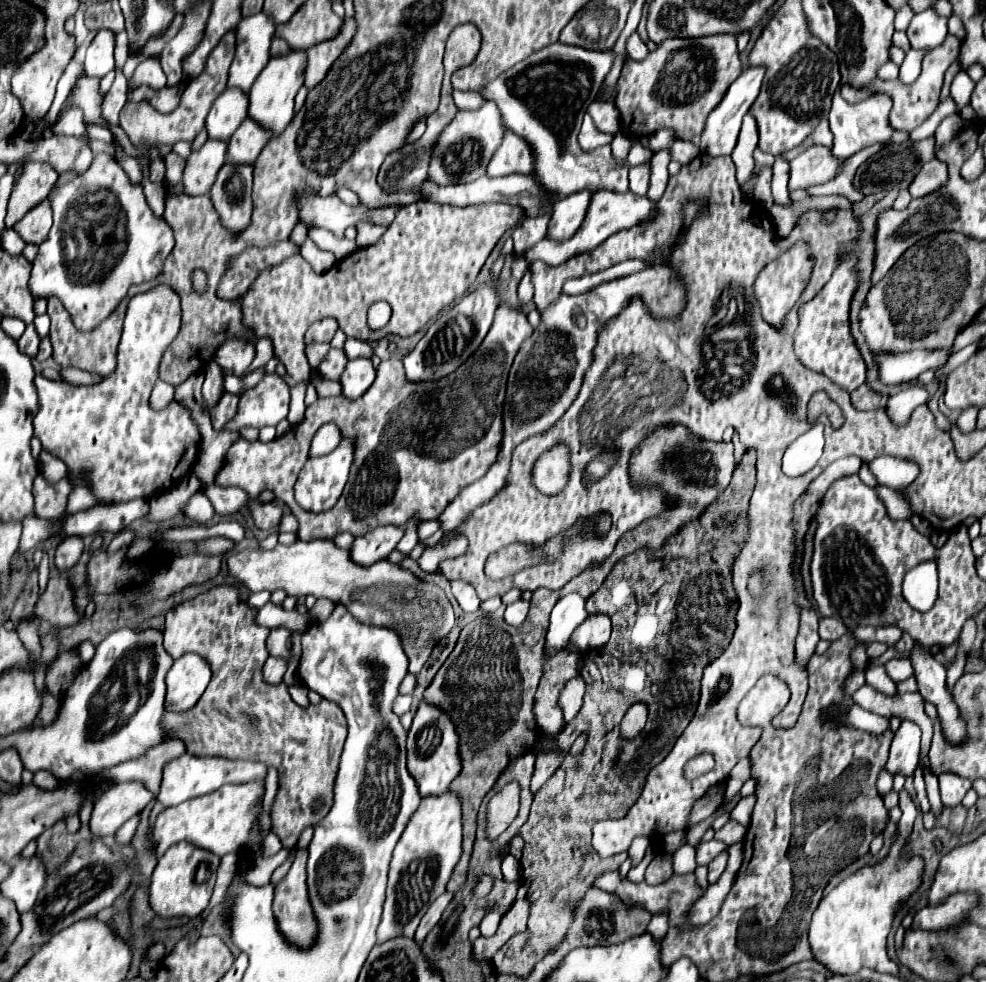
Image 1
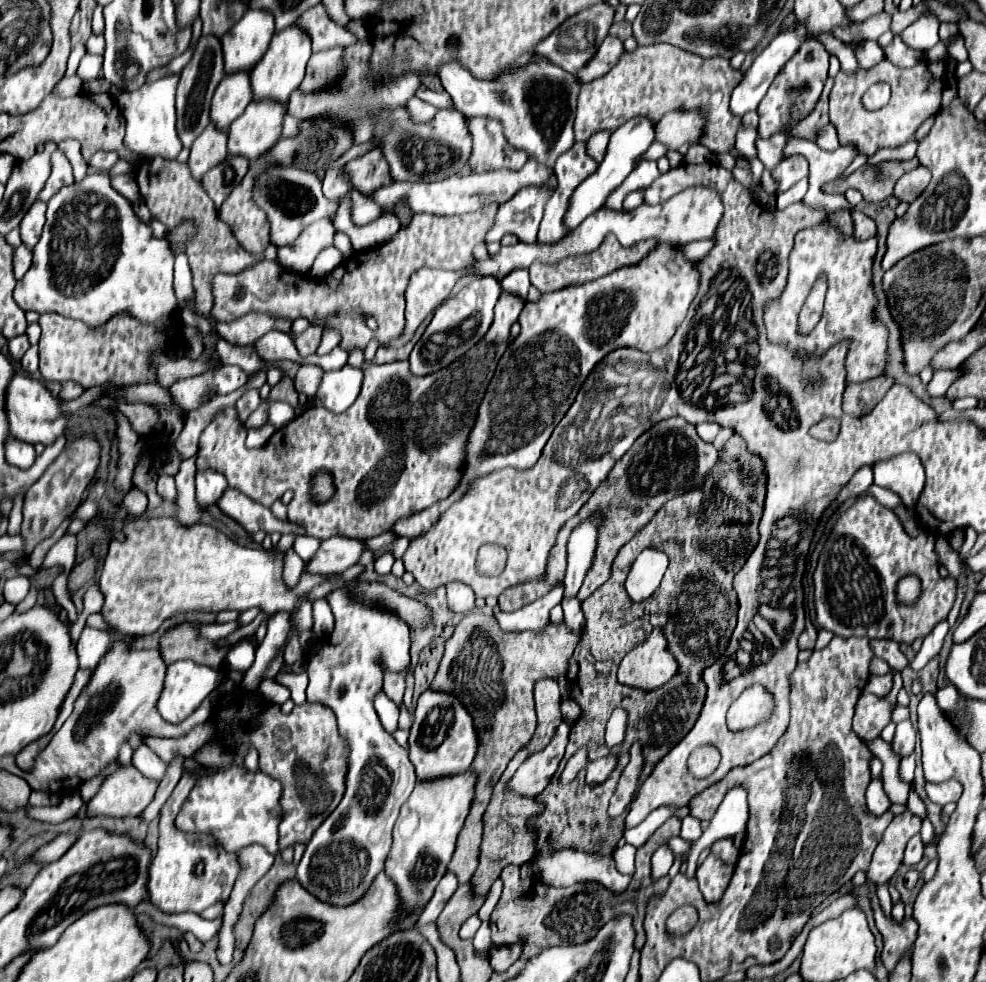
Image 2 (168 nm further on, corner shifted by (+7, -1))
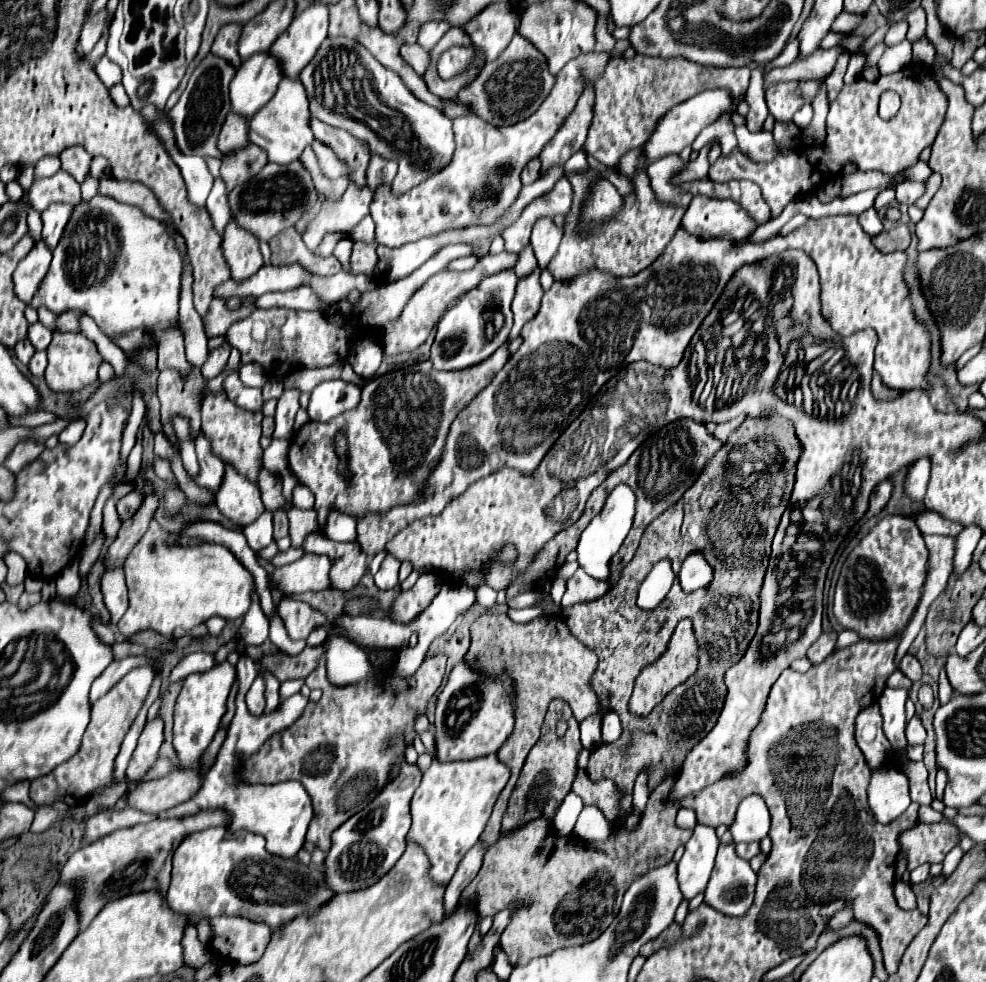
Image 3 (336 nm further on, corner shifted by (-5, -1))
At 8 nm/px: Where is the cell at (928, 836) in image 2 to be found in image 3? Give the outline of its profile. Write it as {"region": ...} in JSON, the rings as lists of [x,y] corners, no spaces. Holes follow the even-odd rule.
{"region":[[[954,846],[948,854],[946,854],[946,858],[944,858],[944,870],[942,870],[942,878],[946,878],[946,876],[950,876],[950,872],[954,872],[954,868],[958,866],[958,860],[962,858],[962,854],[964,854],[964,850],[960,848],[960,846]]]}

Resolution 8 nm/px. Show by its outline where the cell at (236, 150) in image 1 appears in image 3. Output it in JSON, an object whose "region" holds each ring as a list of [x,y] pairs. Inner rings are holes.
{"region":[[[282,80],[274,98],[262,106],[254,118],[248,124],[248,138],[252,144],[256,144],[258,148],[262,148],[268,154],[270,162],[278,162],[278,164],[288,164],[290,160],[298,160],[302,150],[312,142],[314,134],[310,132],[308,126],[308,100],[306,100],[306,92],[302,88],[300,80]]]}

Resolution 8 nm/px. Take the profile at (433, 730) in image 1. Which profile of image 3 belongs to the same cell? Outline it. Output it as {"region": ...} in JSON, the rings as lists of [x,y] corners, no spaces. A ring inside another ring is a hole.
{"region":[[[462,662],[454,666],[436,700],[436,760],[474,760],[500,750],[514,726],[514,706],[508,678],[488,678],[472,672]]]}

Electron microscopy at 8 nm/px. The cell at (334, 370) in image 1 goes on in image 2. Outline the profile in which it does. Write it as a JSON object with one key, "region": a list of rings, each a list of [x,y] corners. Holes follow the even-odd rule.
{"region":[[[304,364],[300,366],[300,370],[296,372],[296,376],[292,378],[294,380],[294,388],[296,392],[304,392],[304,394],[310,394],[318,390],[318,382],[322,378],[322,368],[320,366],[314,366],[314,364]]]}

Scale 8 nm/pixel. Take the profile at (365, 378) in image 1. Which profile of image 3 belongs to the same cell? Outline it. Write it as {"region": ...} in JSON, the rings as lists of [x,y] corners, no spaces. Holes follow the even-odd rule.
{"region":[[[328,380],[312,390],[310,398],[310,420],[328,422],[360,404],[362,386],[346,380]]]}

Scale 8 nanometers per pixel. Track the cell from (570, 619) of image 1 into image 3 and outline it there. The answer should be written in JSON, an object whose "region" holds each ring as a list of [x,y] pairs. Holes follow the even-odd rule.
{"region":[[[618,484],[610,492],[610,496],[608,496],[608,500],[606,500],[606,504],[602,508],[602,512],[596,514],[590,520],[590,524],[584,528],[584,532],[580,534],[578,548],[576,548],[576,552],[578,552],[578,564],[592,578],[608,580],[608,574],[610,574],[610,566],[608,564],[610,564],[612,556],[618,552],[618,548],[622,546],[626,534],[630,532],[630,526],[632,526],[632,520],[634,520],[634,504],[636,504],[634,492],[626,484]]]}

